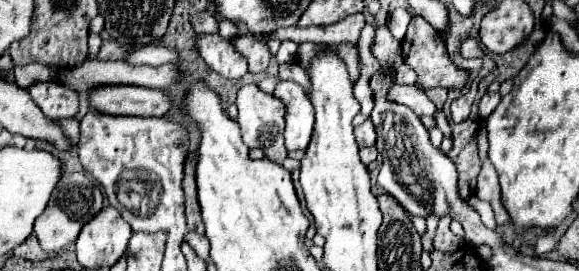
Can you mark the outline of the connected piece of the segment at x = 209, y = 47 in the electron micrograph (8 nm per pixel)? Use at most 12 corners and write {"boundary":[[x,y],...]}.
{"boundary":[[218,34],[198,36],[204,62],[222,78],[238,80],[246,60]]}

